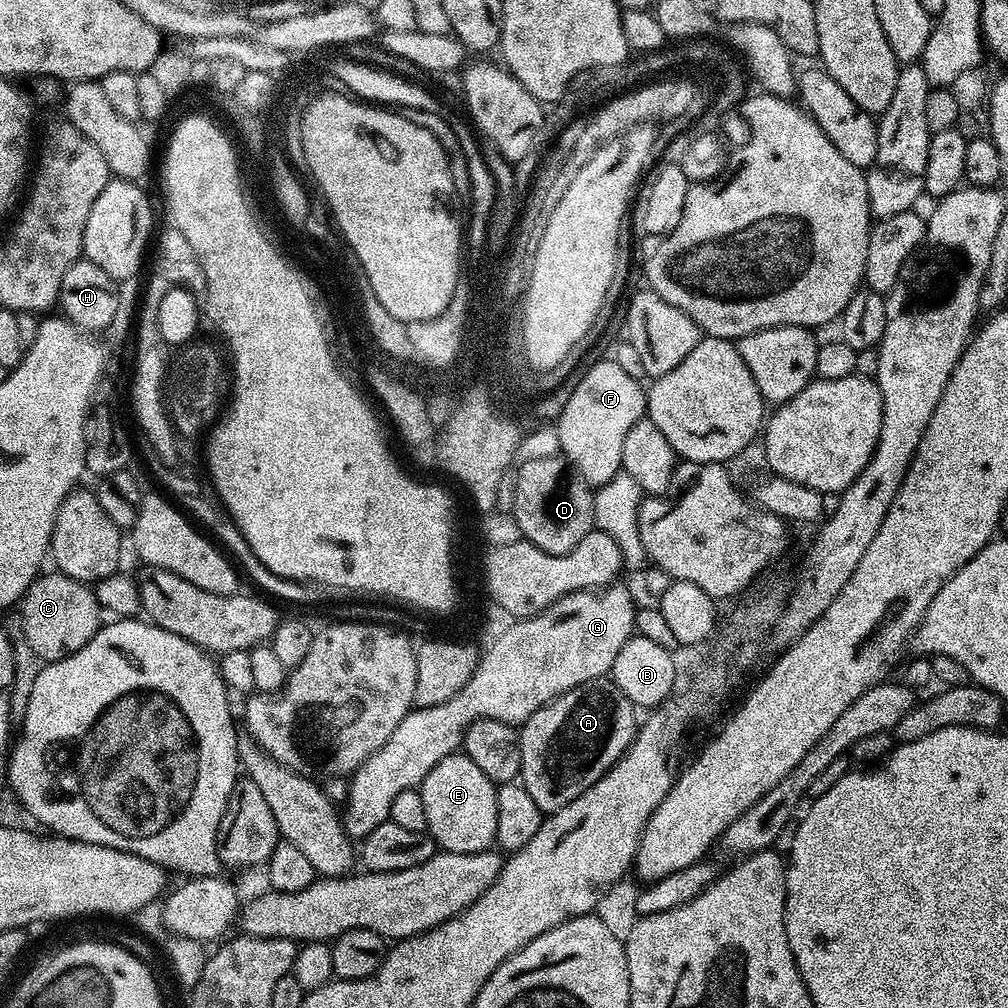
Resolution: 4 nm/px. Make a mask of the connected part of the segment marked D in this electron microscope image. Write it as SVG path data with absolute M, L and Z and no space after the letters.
M563 455L535 456L518 467L511 511L523 539L555 556L564 556L594 530L594 492Z

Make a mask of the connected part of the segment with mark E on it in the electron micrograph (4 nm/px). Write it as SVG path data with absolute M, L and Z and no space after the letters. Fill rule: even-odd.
M463 751L442 758L434 770L426 774L418 789L422 806L426 806L428 835L443 851L470 854L486 852L495 845L498 830L497 785Z

